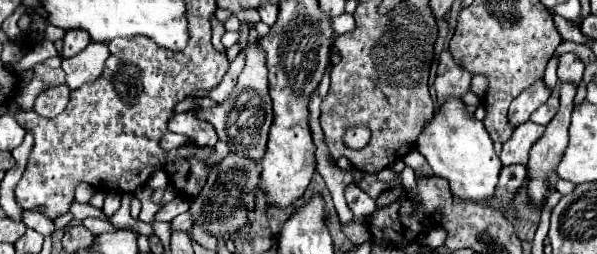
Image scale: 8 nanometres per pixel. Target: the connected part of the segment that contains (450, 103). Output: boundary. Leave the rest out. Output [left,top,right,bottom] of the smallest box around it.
[416,97,502,201]

